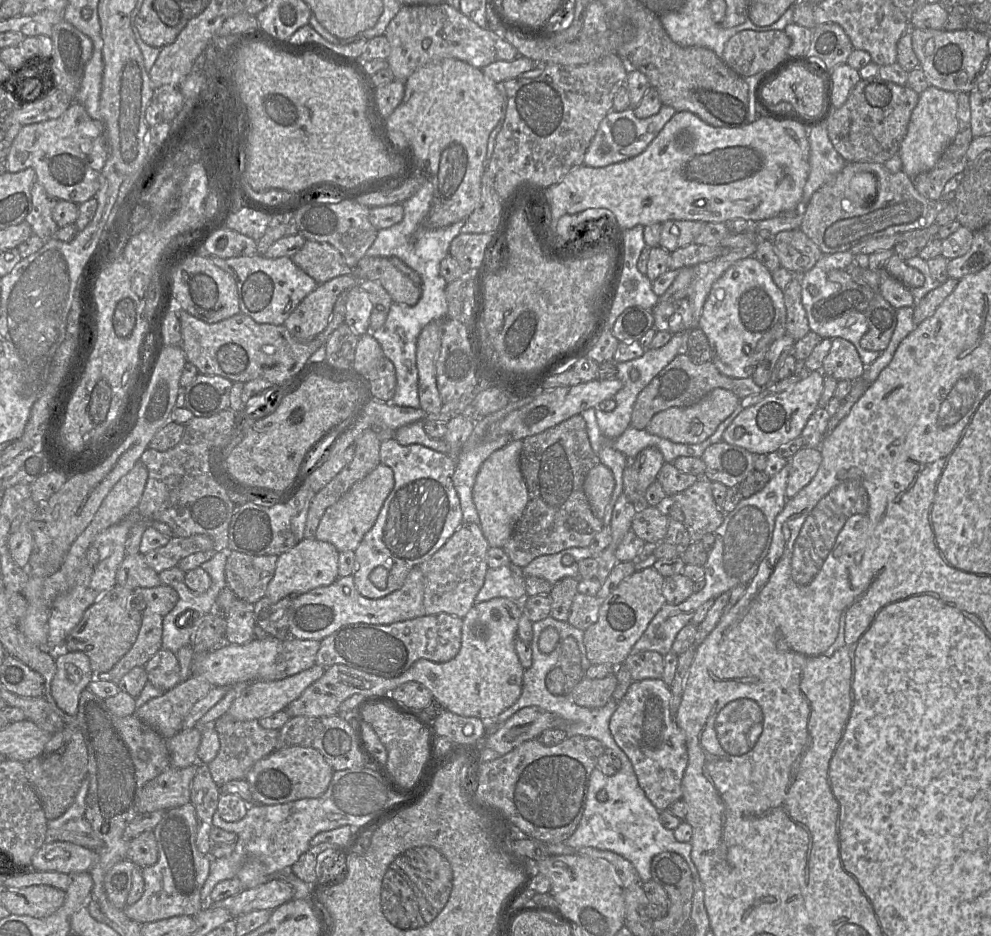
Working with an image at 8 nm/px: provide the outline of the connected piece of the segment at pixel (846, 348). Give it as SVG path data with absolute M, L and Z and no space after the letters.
M841 337L832 339L831 348L823 360L822 373L839 380L855 381L865 372L856 347L852 342Z

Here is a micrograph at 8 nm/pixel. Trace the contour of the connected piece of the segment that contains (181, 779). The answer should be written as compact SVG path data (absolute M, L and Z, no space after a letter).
M198 763L186 768L170 765L156 778L147 782L139 796L139 813L168 810L190 802L191 783Z

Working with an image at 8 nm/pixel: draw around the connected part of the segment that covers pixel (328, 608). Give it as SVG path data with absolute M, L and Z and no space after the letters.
M418 566L409 570L403 586L389 595L369 599L362 596L352 575L338 577L332 584L298 595L289 609L290 637L321 641L344 626L353 624L389 625L425 616L424 577Z

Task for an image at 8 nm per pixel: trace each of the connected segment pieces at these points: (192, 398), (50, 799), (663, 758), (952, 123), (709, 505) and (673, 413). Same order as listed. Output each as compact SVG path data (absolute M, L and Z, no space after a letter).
M198 373L184 388L184 407L195 417L214 415L229 409L229 393L233 382L218 375Z
M64 725L51 736L41 754L24 762L24 767L47 819L58 818L73 803L83 780L88 775L88 751L81 731Z
M662 678L633 681L612 714L609 729L630 759L640 787L659 810L682 798L682 779L688 764L686 736L670 706L671 690Z
M929 86L919 94L918 103L912 111L907 133L899 149L902 171L911 179L931 170L953 142L958 131L957 108L957 97L954 92Z
M699 477L691 487L668 497L669 503L675 503L681 508L683 524L692 542L699 542L705 535L714 533L727 514L717 507L711 484L705 477Z
M715 388L689 407L671 407L655 414L645 430L675 443L697 444L709 438L719 424L740 404L740 398L730 390Z

